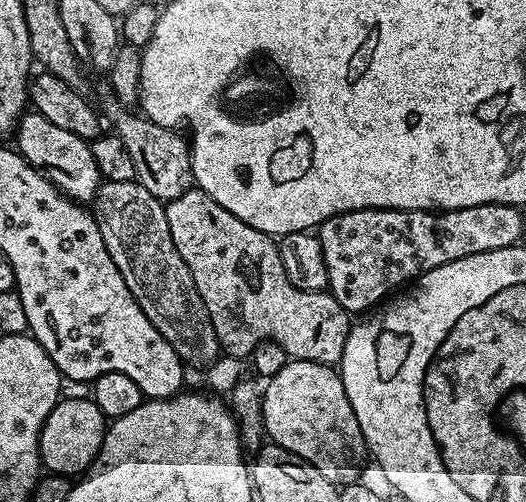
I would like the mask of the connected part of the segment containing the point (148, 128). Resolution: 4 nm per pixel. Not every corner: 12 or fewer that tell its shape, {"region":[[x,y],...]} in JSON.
{"region":[[107,96],[137,182],[163,203],[195,182],[187,138]]}

